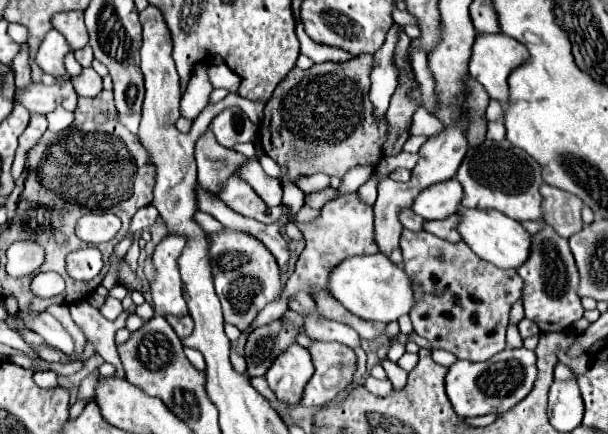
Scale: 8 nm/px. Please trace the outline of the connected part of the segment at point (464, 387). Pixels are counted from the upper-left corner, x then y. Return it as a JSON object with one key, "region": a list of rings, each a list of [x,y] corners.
{"region":[[[506,348],[486,362],[456,360],[446,374],[446,394],[454,412],[462,418],[482,416],[490,412],[506,412],[530,394],[538,376],[536,354],[526,348]]]}

